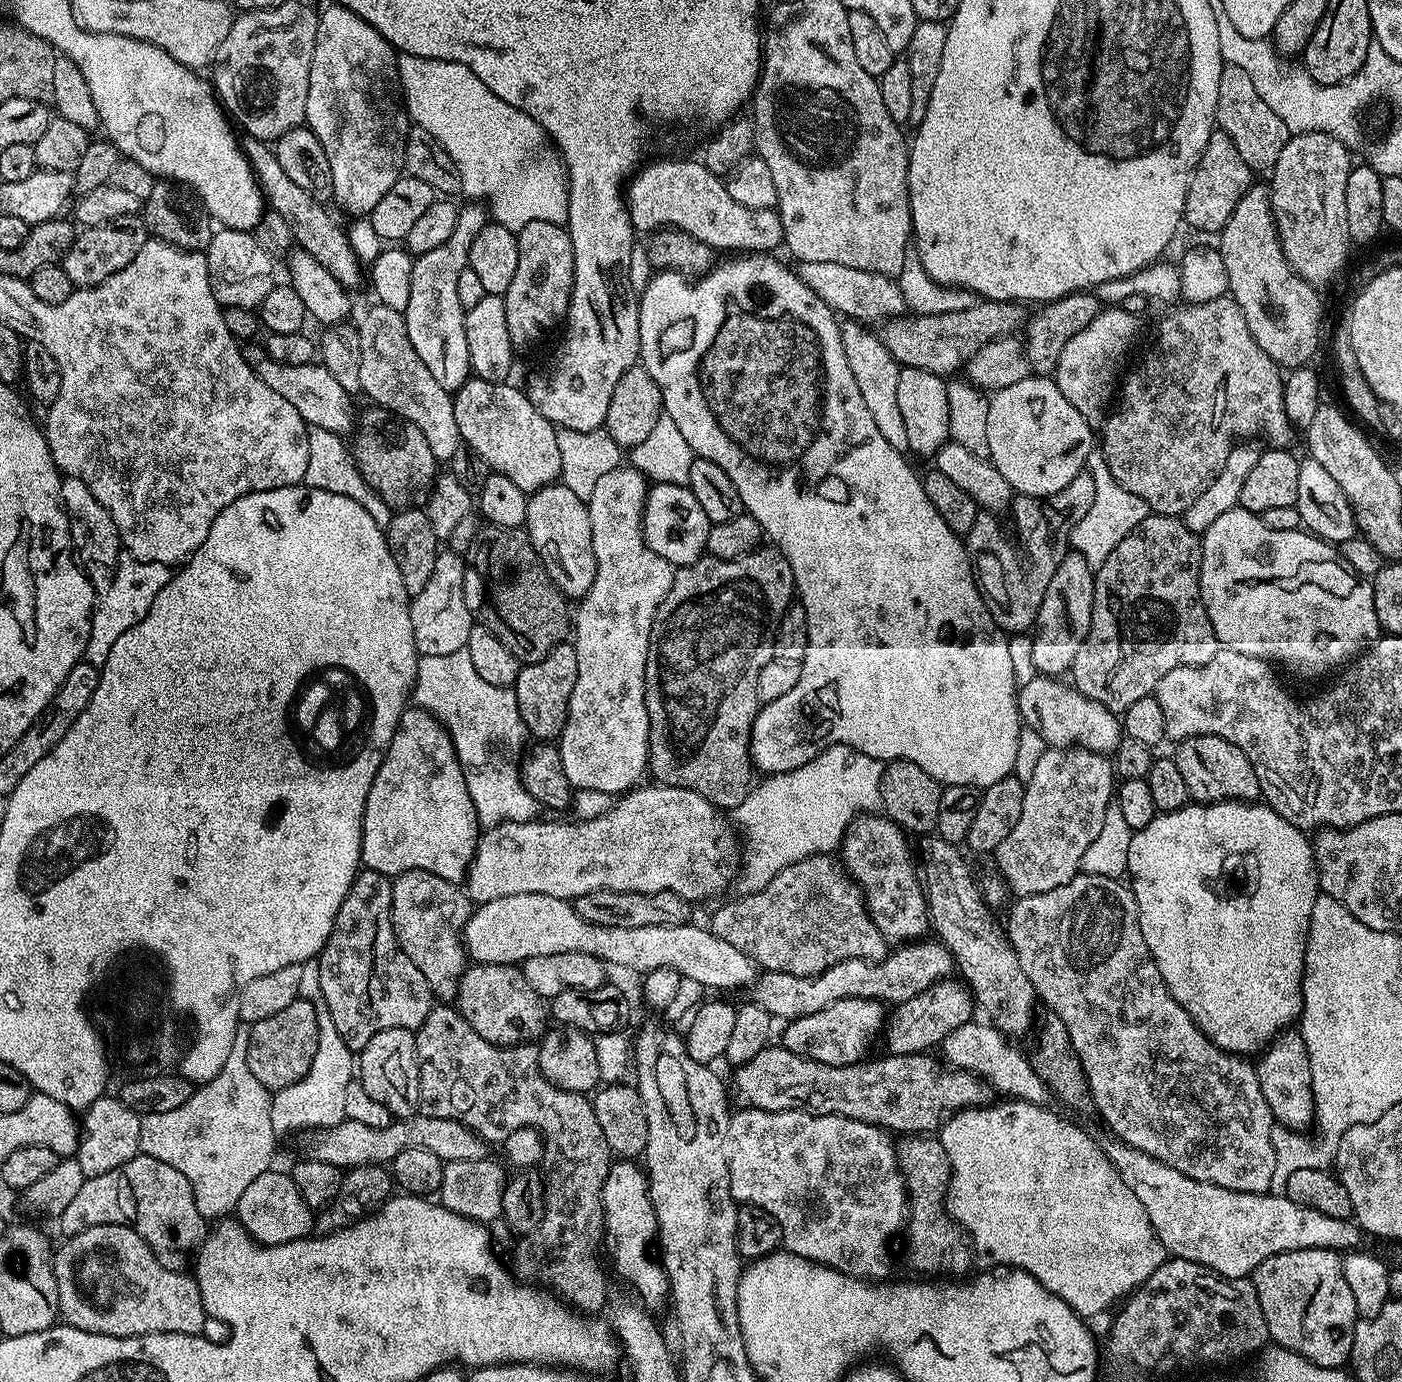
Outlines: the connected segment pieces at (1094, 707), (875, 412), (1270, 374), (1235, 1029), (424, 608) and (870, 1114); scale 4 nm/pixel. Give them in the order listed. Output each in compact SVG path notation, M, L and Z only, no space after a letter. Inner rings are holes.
M1033 675L1033 680L1028 680L1019 685L1016 694L1016 705L1020 708L1020 719L1025 725L1028 724L1034 731L1040 732L1040 736L1045 741L1045 745L1053 748L1088 748L1092 752L1102 752L1105 754L1115 753L1116 747L1120 745L1122 739L1122 720L1119 715L1110 710L1106 710L1106 706L1102 706L1102 702L1094 702L1090 698L1086 698L1086 694L1082 694L1071 683L1061 682L1059 679Z
M845 319L840 324L842 350L846 350L846 362L850 362L850 374L854 374L854 382L858 382L858 391L862 393L862 399L866 401L866 410L870 410L870 418L874 418L882 438L886 438L886 442L890 442L890 446L894 446L894 450L907 453L906 426L902 423L902 414L898 410L898 374L902 365L892 357L890 350L886 350L879 335L868 328L871 327L865 326L861 321Z
M1225 294L1214 298L1210 302L1201 304L1188 304L1184 308L1176 308L1160 324L1160 329L1156 332L1156 345L1144 356L1144 364L1140 364L1128 376L1128 381L1123 384L1118 392L1118 404L1120 400L1120 416L1116 412L1109 411L1102 425L1102 431L1098 436L1099 451L1104 453L1106 466L1110 466L1110 474L1120 481L1122 487L1130 490L1130 494L1138 494L1142 502L1146 502L1149 509L1158 516L1180 516L1188 507L1190 502L1198 494L1202 494L1214 482L1216 475L1222 470L1230 450L1241 443L1242 438L1256 438L1261 432L1269 441L1271 447L1287 449L1288 443L1292 440L1294 427L1288 420L1286 410L1283 406L1283 386L1281 369L1264 353L1254 342L1250 334L1250 326L1246 326L1246 318L1238 306L1238 302L1232 300L1231 295Z
M1222 800L1218 804L1205 805L1192 802L1187 808L1179 808L1176 812L1161 812L1152 819L1150 826L1135 829L1130 838L1127 875L1132 876L1130 887L1138 906L1142 938L1146 938L1146 946L1158 966L1158 974L1162 974L1162 982L1166 982L1170 994L1182 1005L1186 1014L1190 1014L1190 1018L1200 1025L1201 1032L1205 1032L1220 1047L1221 1052L1259 1053L1271 1044L1277 1032L1295 1025L1304 1008L1302 982L1308 927L1314 902L1320 892L1314 844L1304 836L1307 835L1301 829L1286 822L1286 818L1279 816L1267 803Z
M451 550L437 551L434 571L426 587L410 600L410 622L414 626L414 642L420 656L437 656L438 654L454 654L454 650L468 647L470 630L474 626L472 612L468 609L468 600L464 597L464 564L459 555Z
M769 1046L762 1050L762 1054L735 1069L736 1077L731 1084L734 1100L740 1108L845 1116L877 1124L879 1128L899 1134L936 1134L955 1112L993 1103L992 1087L981 1076L951 1067L937 1057L936 1061L932 1054L886 1054L882 1058L868 1058L859 1064L846 1066L826 1066L822 1062L790 1054L790 1050L782 1046Z

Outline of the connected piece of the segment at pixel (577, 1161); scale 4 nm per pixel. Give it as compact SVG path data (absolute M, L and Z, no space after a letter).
M434 1006L430 1010L430 1014L422 1022L422 1026L415 1029L414 1035L416 1038L416 1061L418 1062L418 1070L420 1071L419 1115L429 1116L430 1118L450 1118L454 1122L466 1126L471 1132L476 1132L483 1140L489 1142L495 1142L495 1140L496 1142L502 1142L507 1136L514 1134L514 1130L522 1130L523 1128L537 1128L540 1131L540 1136L544 1140L542 1168L546 1173L544 1213L542 1214L540 1227L527 1238L521 1239L524 1241L517 1246L516 1268L514 1267L514 1272L521 1281L527 1282L532 1286L543 1286L545 1289L551 1290L555 1295L567 1301L573 1309L579 1310L581 1313L600 1314L600 1311L604 1308L604 1303L608 1300L608 1280L604 1277L603 1270L600 1269L600 1260L596 1255L602 1252L602 1245L606 1240L606 1233L604 1231L604 1183L608 1177L608 1170L613 1163L614 1157L608 1151L606 1138L602 1134L602 1126L598 1126L598 1118L594 1118L591 1099L583 1092L567 1092L551 1084L542 1074L542 1066L538 1062L540 1050L535 1043L492 1044L486 1038L482 1038L482 1034L475 1032L470 1026L470 1022L466 1022L455 1007Z

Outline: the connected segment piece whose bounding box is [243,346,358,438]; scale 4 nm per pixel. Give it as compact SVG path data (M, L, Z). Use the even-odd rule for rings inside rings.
M256 346L243 349L244 361L258 374L258 378L262 378L262 382L266 382L266 386L270 386L270 390L282 394L282 398L286 398L286 402L290 402L290 406L294 406L294 410L302 414L305 424L333 432L341 438L347 437L346 434L352 427L357 427L358 416L352 413L353 397L346 390L342 390L342 386L338 386L334 374L330 374L330 370L326 370L323 363L286 366L270 359L263 347L252 347Z

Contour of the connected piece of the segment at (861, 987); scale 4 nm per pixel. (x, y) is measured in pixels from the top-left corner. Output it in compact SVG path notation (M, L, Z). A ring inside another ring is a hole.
M921 938L893 947L887 956L878 961L843 960L816 976L799 976L785 972L764 972L755 985L755 1003L762 1005L777 1021L787 1022L818 1014L842 998L866 998L895 1006L922 994L940 980L949 979L954 972L954 957L939 939Z

